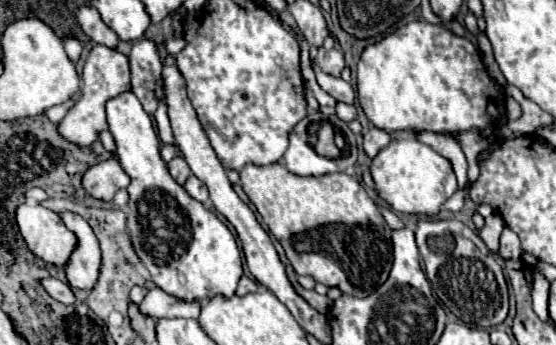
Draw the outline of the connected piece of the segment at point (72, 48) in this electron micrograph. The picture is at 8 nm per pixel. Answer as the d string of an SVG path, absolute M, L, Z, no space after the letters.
M66 38L64 40L64 48L66 48L68 56L72 58L72 62L78 62L78 58L82 54L82 42L76 40L76 38Z

